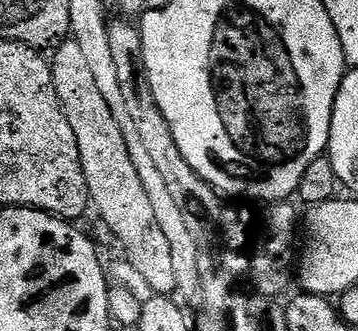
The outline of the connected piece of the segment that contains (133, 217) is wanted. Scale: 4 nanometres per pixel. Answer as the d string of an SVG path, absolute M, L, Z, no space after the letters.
M69 38L58 43L55 51L57 53L51 56L55 94L59 94L63 114L67 114L67 122L71 130L75 130L75 142L79 142L79 158L87 178L92 211L97 211L100 220L111 226L111 232L118 238L120 251L125 251L124 263L139 270L154 294L172 297L176 293L177 283L171 263L171 249L155 218L151 201L139 183L139 174L131 162L131 154L127 154L123 134L115 123L111 109L107 107L107 101L103 99L81 47Z

